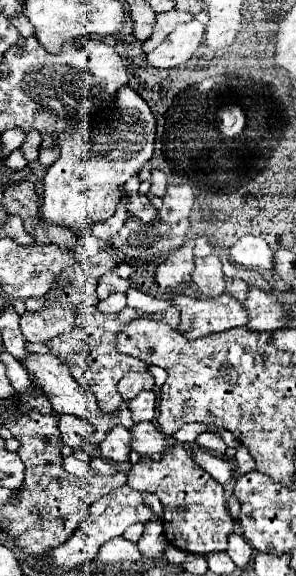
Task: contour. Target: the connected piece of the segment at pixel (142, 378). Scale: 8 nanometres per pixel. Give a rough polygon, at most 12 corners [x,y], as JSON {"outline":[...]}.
{"outline":[[130,372],[118,382],[128,402],[142,390],[154,390],[150,372]]}

